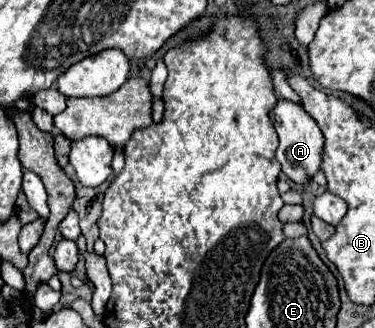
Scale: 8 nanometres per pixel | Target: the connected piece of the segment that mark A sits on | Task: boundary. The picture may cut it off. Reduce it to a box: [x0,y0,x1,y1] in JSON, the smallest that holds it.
[272,100,324,186]

